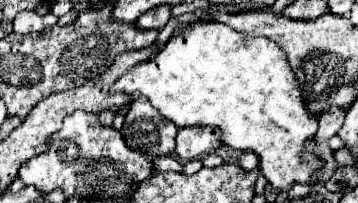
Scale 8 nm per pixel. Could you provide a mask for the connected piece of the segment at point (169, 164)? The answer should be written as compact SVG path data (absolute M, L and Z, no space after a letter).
M157 156L157 158L153 158L153 162L151 162L151 170L153 170L153 172L167 172L167 170L181 172L183 166L181 166L173 156Z

